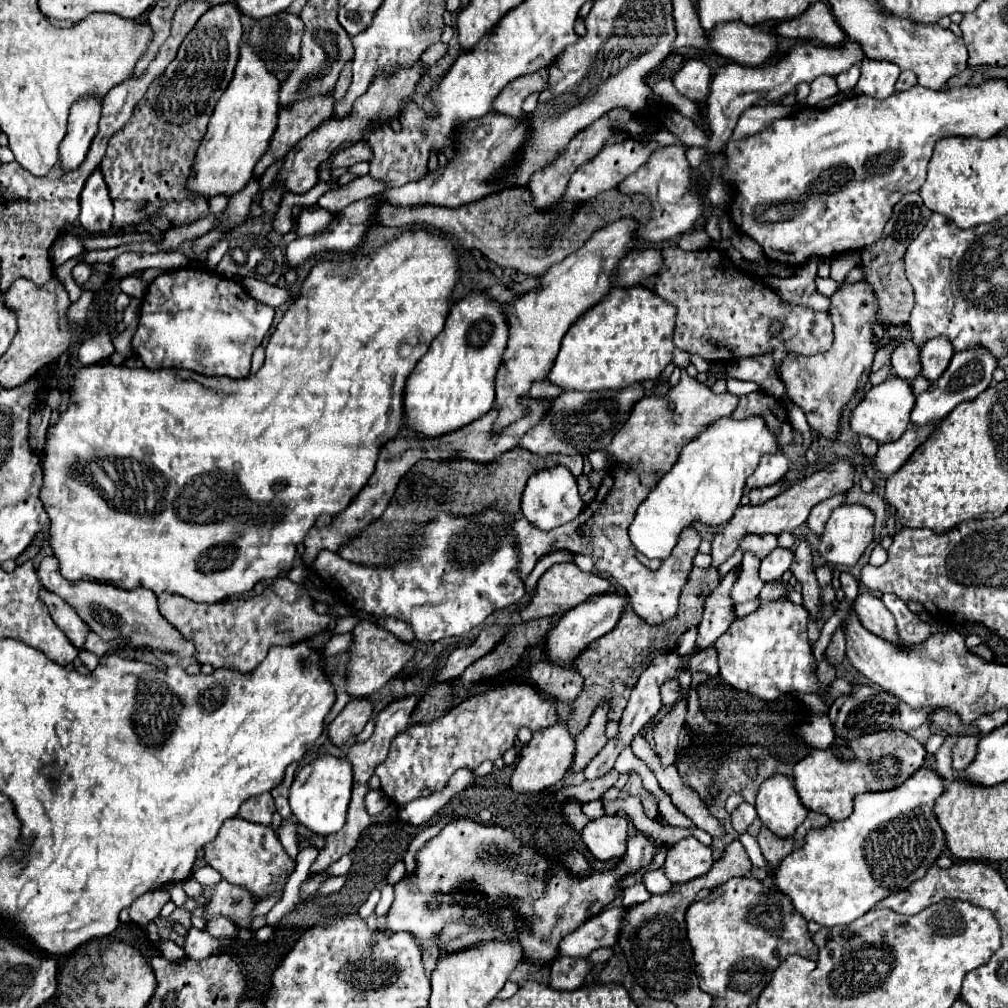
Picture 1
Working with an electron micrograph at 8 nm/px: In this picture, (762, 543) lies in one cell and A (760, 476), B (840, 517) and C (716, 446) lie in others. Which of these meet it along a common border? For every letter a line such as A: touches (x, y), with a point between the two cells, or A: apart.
A: apart
B: apart
C: apart

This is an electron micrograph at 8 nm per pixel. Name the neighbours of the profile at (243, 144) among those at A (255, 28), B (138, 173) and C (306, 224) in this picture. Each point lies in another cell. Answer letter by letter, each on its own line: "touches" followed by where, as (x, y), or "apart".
A: touches (263, 59)
B: touches (207, 125)
C: apart

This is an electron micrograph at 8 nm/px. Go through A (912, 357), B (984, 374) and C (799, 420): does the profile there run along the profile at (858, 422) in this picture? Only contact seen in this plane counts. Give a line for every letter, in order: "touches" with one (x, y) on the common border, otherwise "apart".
A: touches (900, 377)
B: touches (911, 410)
C: apart

